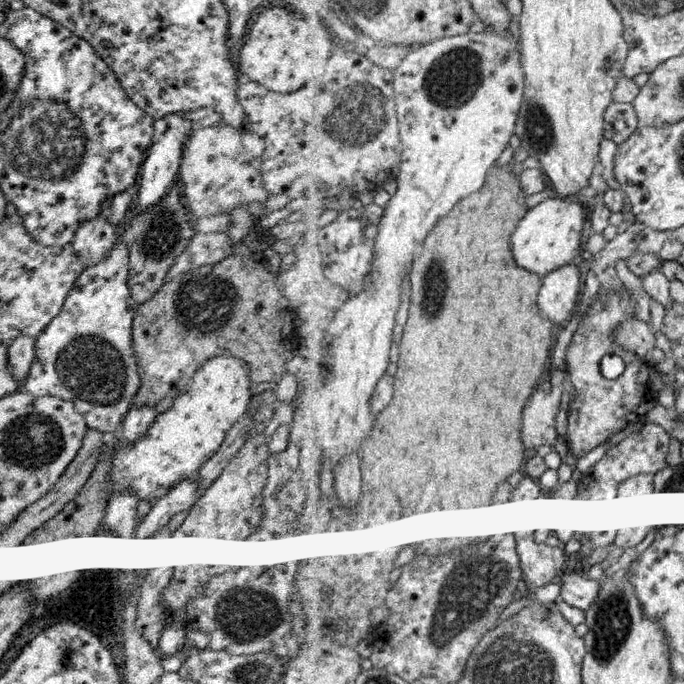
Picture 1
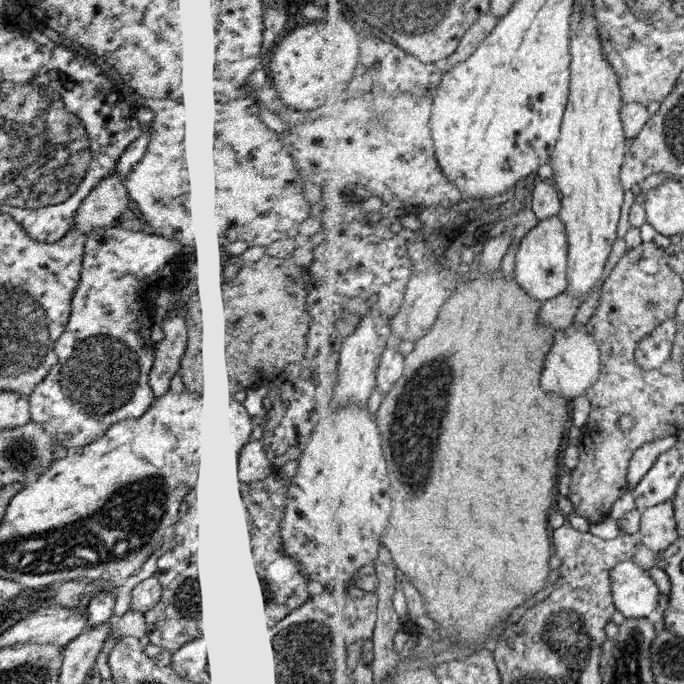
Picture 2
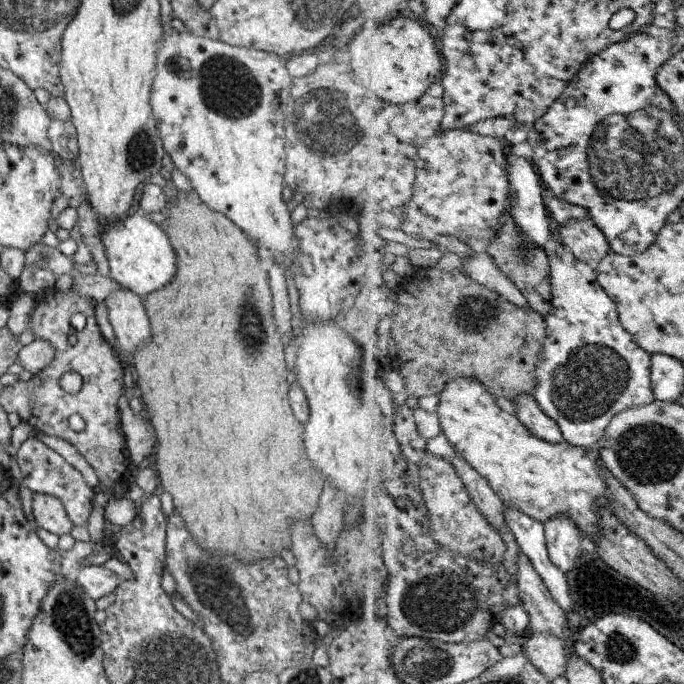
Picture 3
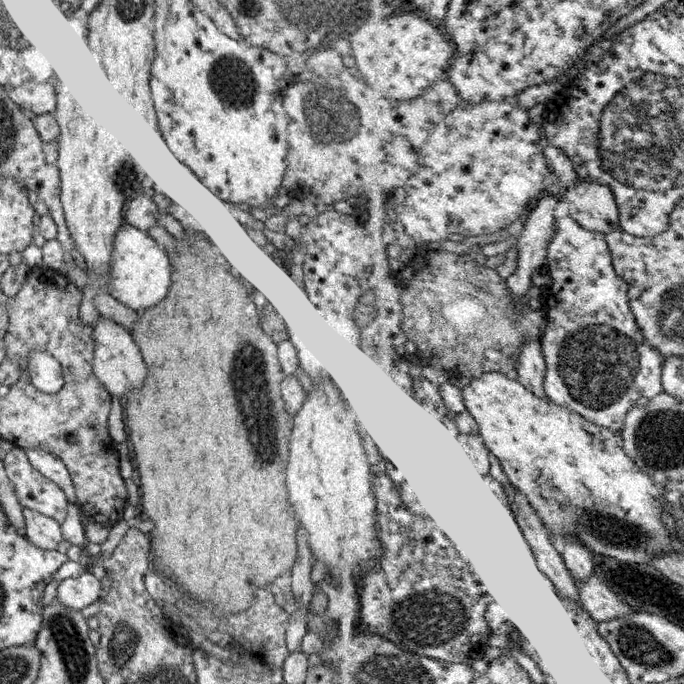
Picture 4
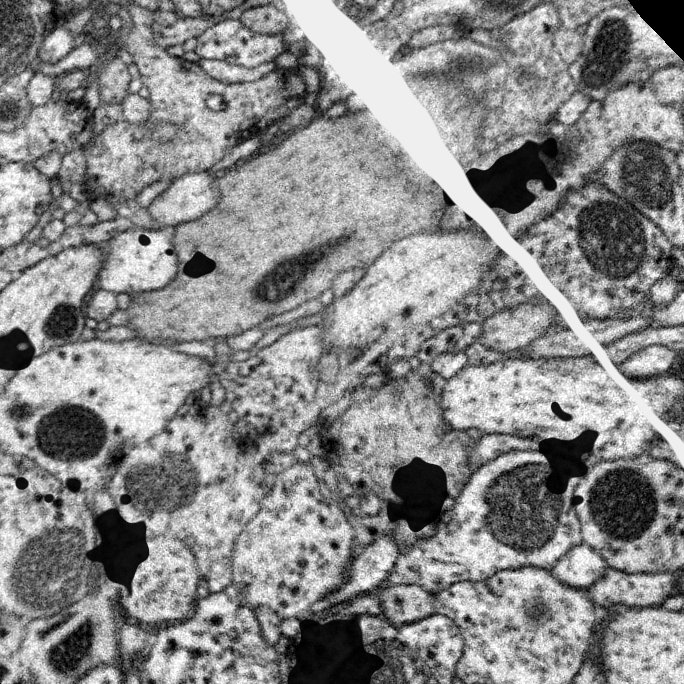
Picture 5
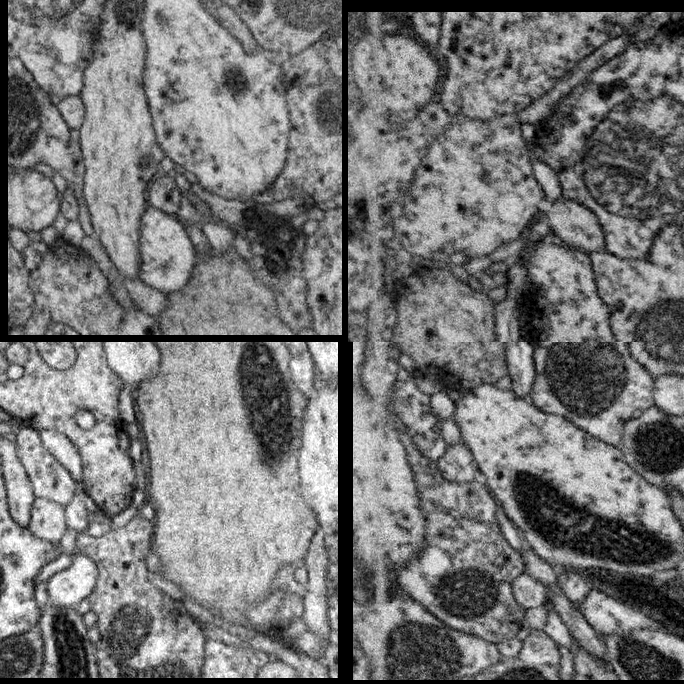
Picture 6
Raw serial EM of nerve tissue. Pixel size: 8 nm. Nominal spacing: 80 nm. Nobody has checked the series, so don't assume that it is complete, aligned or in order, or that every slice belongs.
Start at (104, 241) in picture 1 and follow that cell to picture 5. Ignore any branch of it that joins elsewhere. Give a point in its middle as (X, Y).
(404, 604)

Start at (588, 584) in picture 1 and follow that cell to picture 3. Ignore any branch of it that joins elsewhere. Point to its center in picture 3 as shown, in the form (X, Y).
(95, 581)

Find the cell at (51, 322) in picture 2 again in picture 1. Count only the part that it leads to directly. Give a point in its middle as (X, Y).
(6, 286)

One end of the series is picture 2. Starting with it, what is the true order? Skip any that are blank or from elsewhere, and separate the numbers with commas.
2, 6, 4, 5, 3, 1

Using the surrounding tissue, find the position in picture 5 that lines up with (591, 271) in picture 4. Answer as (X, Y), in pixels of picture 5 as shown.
(443, 564)

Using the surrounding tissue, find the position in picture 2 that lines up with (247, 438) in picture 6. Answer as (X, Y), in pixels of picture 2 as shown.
(441, 443)

